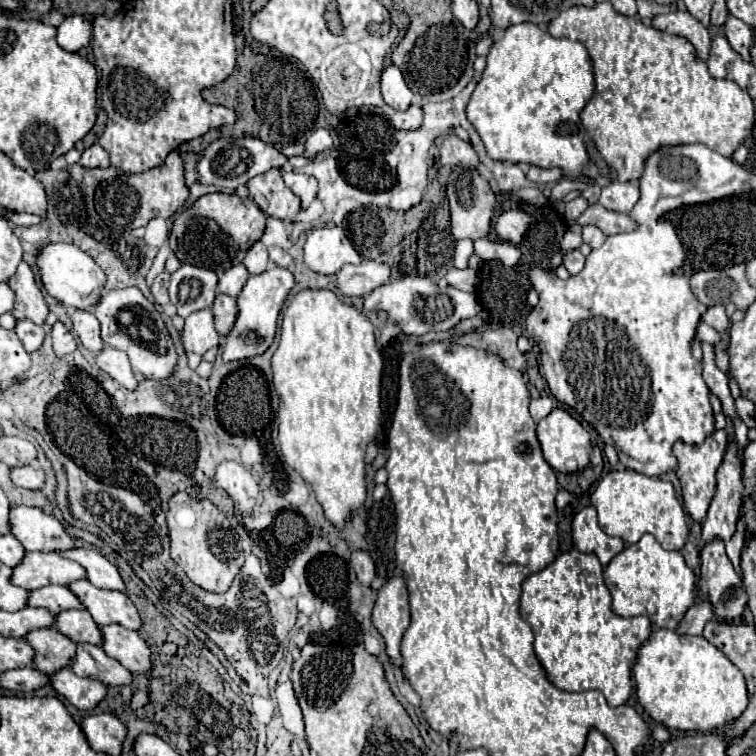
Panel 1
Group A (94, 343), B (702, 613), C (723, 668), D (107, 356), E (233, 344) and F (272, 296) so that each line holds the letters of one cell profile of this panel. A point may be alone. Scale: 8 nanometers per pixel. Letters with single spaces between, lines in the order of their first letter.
A
B
C
D
E F

